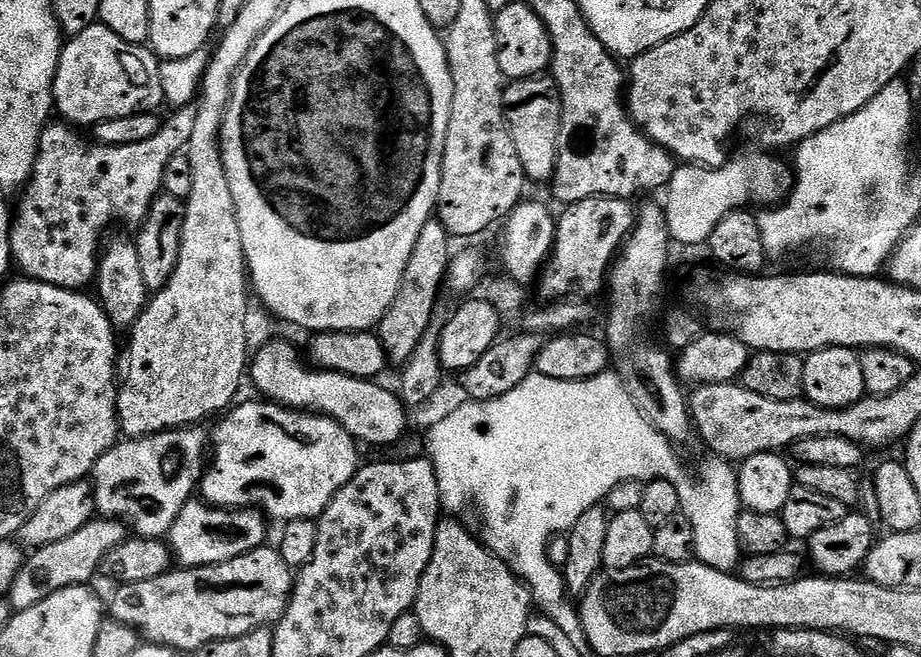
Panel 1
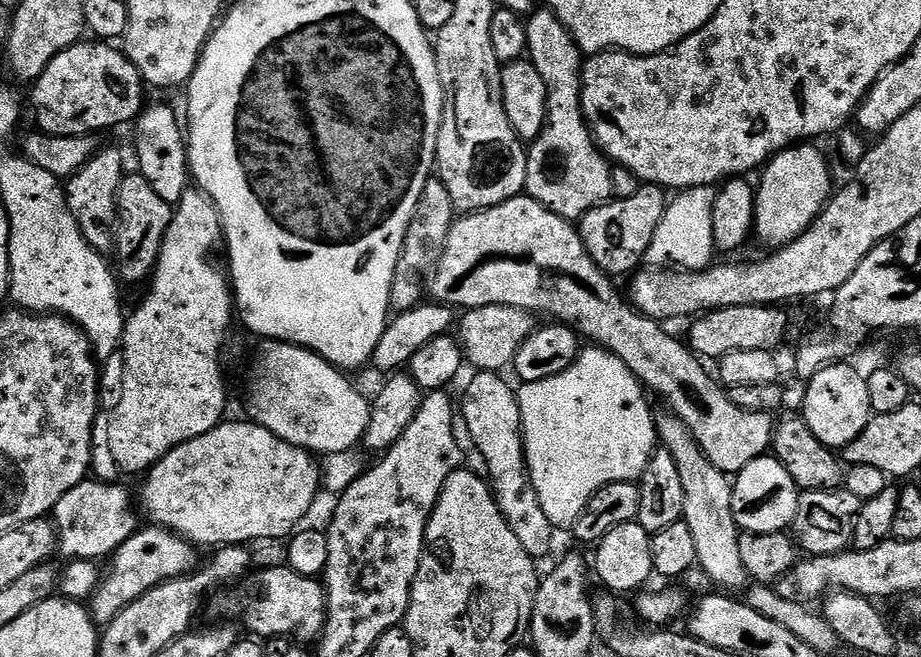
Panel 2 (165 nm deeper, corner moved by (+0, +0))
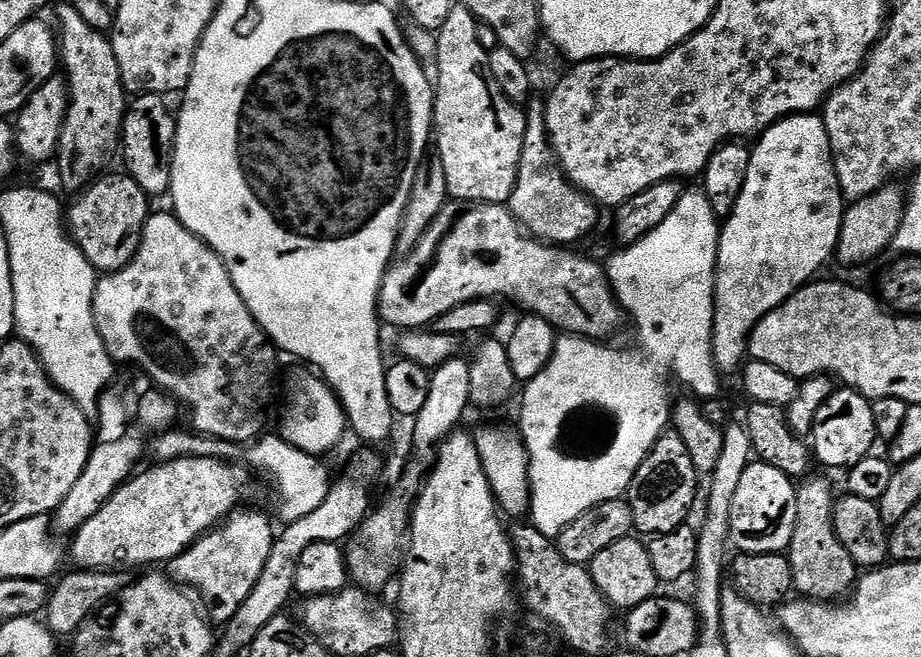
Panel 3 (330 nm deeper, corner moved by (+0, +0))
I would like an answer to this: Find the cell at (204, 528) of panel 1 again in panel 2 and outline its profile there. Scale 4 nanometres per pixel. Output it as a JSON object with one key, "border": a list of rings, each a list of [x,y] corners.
{"border":[[[141,527],[130,538],[126,538],[126,542],[122,542],[122,546],[112,553],[110,557],[112,569],[109,572],[107,569],[106,575],[101,579],[100,588],[93,594],[90,601],[92,618],[97,625],[103,626],[114,622],[114,618],[118,614],[122,614],[122,610],[126,610],[126,606],[130,606],[130,602],[142,598],[142,594],[154,590],[154,586],[165,584],[168,580],[177,580],[179,576],[190,576],[197,571],[198,565],[201,563],[200,556],[196,553],[199,552],[197,545],[192,544],[189,540],[183,540],[177,532],[171,532],[169,528],[147,527]]]}

